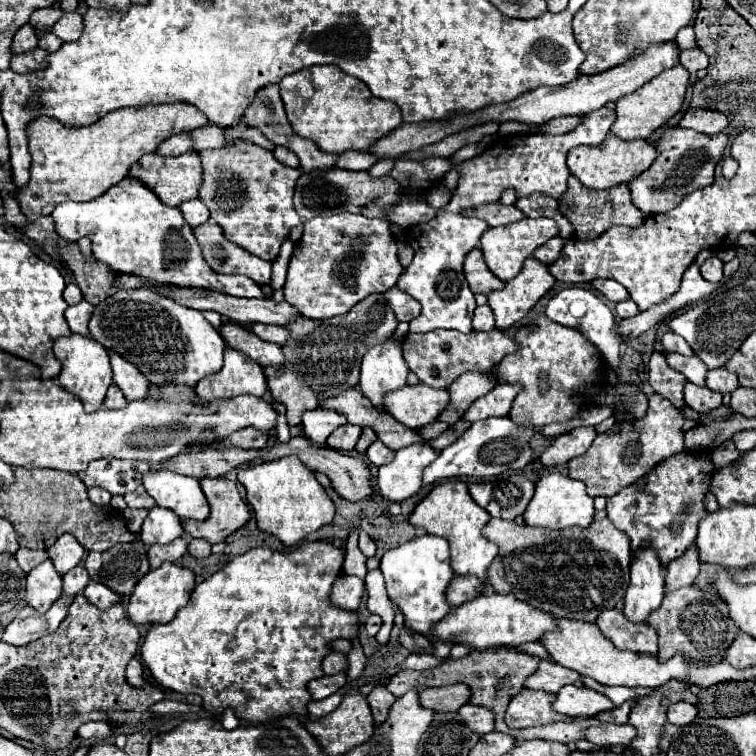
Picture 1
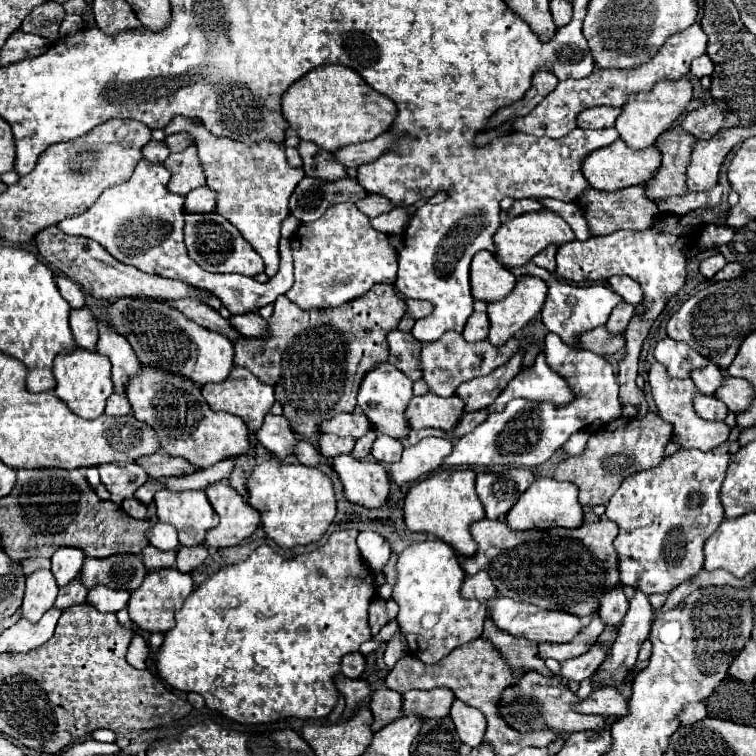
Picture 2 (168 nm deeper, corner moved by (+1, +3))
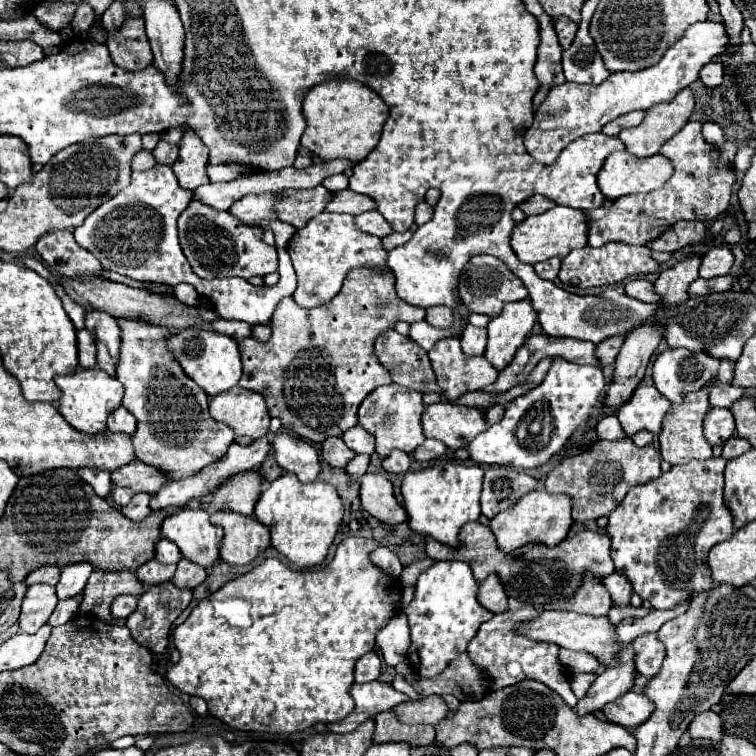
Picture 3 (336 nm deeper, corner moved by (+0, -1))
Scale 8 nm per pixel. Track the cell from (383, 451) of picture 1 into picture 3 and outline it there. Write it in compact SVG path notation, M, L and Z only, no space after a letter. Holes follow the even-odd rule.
M393 451L387 459L383 459L383 471L387 473L407 473L409 467L411 461L403 451Z

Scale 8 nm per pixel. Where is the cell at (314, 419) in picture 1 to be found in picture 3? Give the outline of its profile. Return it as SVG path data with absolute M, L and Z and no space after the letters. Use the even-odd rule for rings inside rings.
M359 425L351 427L349 431L345 431L345 433L343 433L343 441L345 441L345 445L349 445L355 453L373 455L373 451L375 451L375 439L373 439L365 429L361 429Z

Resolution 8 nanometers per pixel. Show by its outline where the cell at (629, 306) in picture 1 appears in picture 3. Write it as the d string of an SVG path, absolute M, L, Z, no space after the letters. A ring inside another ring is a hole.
M609 337L603 343L599 343L597 353L595 353L595 357L599 357L599 367L611 365L617 359L621 345L623 345L623 337Z

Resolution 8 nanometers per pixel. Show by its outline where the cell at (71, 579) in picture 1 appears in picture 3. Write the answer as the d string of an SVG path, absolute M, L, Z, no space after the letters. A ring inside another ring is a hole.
M63 599L57 603L53 615L49 617L49 625L51 627L59 627L59 625L65 625L67 621L71 621L75 615L79 613L79 603L77 599Z

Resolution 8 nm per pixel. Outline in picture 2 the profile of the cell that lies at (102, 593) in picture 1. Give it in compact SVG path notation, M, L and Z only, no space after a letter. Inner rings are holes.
M96 585L94 589L88 591L88 603L92 607L96 607L98 611L108 611L108 613L116 613L120 609L124 609L128 605L130 593L128 591L114 591L110 587L104 585Z

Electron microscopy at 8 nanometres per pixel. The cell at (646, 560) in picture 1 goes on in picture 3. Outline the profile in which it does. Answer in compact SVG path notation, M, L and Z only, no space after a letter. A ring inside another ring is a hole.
M627 645L619 655L619 665L605 667L605 671L597 675L597 679L589 687L587 695L583 699L579 699L579 703L575 705L575 711L581 717L601 711L607 703L611 703L617 697L631 691L633 677L635 677L635 653L633 653L631 645Z

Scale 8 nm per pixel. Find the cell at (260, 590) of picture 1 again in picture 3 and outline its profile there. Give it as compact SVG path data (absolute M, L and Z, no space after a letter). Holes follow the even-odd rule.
M349 537L345 541L339 543L337 553L333 557L333 561L325 567L321 567L319 571L313 569L303 569L303 571L295 571L287 565L283 565L279 559L267 559L263 561L259 567L255 567L251 573L245 573L233 581L229 581L227 585L223 585L219 591L215 591L213 595L209 595L207 599L199 601L191 615L175 627L173 631L173 643L181 653L181 661L169 669L167 679L183 693L187 695L197 695L203 697L207 701L209 713L217 719L221 719L223 723L227 723L233 729L239 731L261 731L261 733L297 733L297 731L305 731L309 727L313 727L315 723L333 723L339 721L343 717L347 717L353 707L355 701L349 695L349 689L353 685L353 669L355 669L355 661L373 651L375 649L375 635L379 629L383 629L399 611L399 601L401 601L401 591L403 585L401 581L397 581L395 577L387 575L383 569L379 569L373 561L371 561L371 553L379 547L377 541L373 539L363 539L363 537Z

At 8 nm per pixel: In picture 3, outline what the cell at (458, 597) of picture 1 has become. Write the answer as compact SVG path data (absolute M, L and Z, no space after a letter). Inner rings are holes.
M493 573L493 575L489 575L483 583L481 583L481 587L479 587L479 603L485 607L485 609L489 609L489 611L493 611L493 613L503 613L503 611L507 611L507 595L505 595L505 591L503 591L503 585L501 585L501 581L499 581L499 577Z

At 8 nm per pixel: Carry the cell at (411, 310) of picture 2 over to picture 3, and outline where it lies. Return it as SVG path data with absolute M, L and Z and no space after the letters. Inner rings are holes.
M429 307L425 321L437 329L447 329L453 323L453 309L451 307Z

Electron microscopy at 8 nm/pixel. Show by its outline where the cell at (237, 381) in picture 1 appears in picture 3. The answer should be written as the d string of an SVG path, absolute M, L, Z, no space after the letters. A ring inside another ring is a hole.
M239 385L211 397L209 411L215 421L221 421L235 431L235 443L239 445L249 445L269 433L271 417L265 399Z

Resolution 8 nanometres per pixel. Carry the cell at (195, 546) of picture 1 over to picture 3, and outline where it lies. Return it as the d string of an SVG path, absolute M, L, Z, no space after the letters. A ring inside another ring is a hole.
M181 559L177 563L177 571L175 571L171 583L181 587L181 589L193 589L193 587L201 585L205 581L205 577L207 577L207 571L203 567L195 565L195 563L187 561L187 559Z

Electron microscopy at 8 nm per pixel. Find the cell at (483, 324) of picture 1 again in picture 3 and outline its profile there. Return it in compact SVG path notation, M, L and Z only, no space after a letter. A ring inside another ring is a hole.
M467 325L467 329L461 335L463 353L471 355L471 357L479 357L479 355L483 355L485 345L487 345L487 329Z

